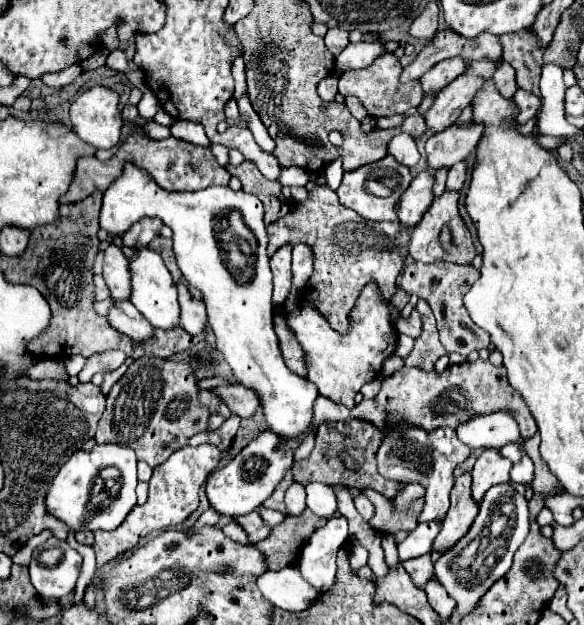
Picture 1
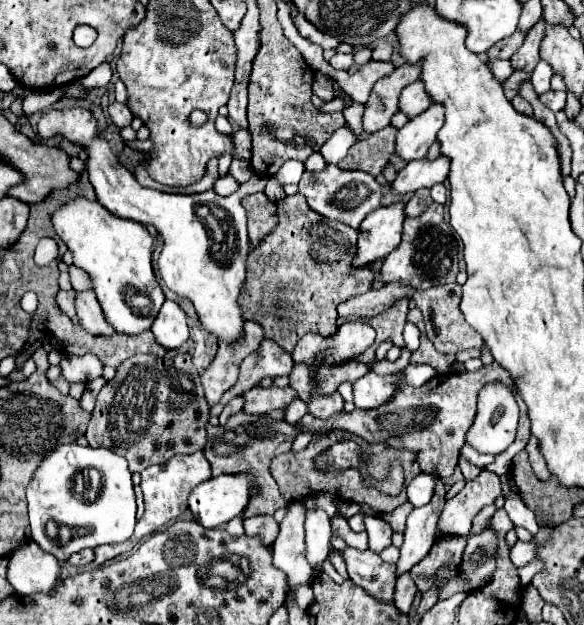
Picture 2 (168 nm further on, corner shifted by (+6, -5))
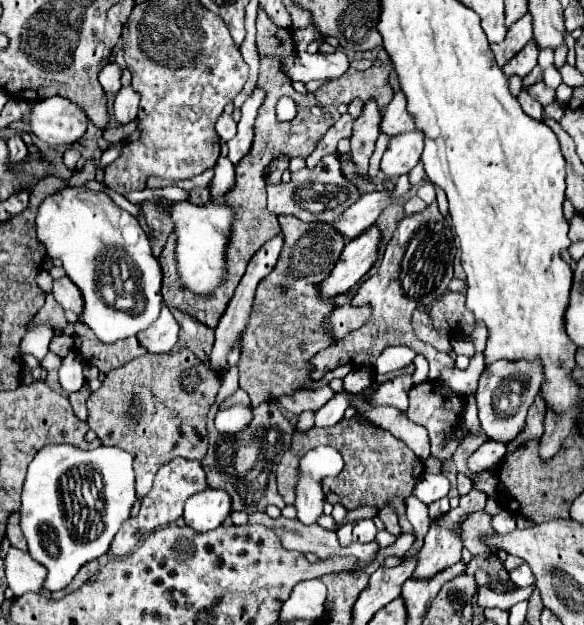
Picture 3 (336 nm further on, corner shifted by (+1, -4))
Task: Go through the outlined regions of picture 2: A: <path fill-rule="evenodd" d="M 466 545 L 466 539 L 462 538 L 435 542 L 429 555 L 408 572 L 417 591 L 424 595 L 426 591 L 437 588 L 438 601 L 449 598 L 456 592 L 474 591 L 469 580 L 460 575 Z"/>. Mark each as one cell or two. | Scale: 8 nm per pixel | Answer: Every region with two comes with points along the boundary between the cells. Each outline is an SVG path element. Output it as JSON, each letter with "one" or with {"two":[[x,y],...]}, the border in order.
{"A":"one"}

